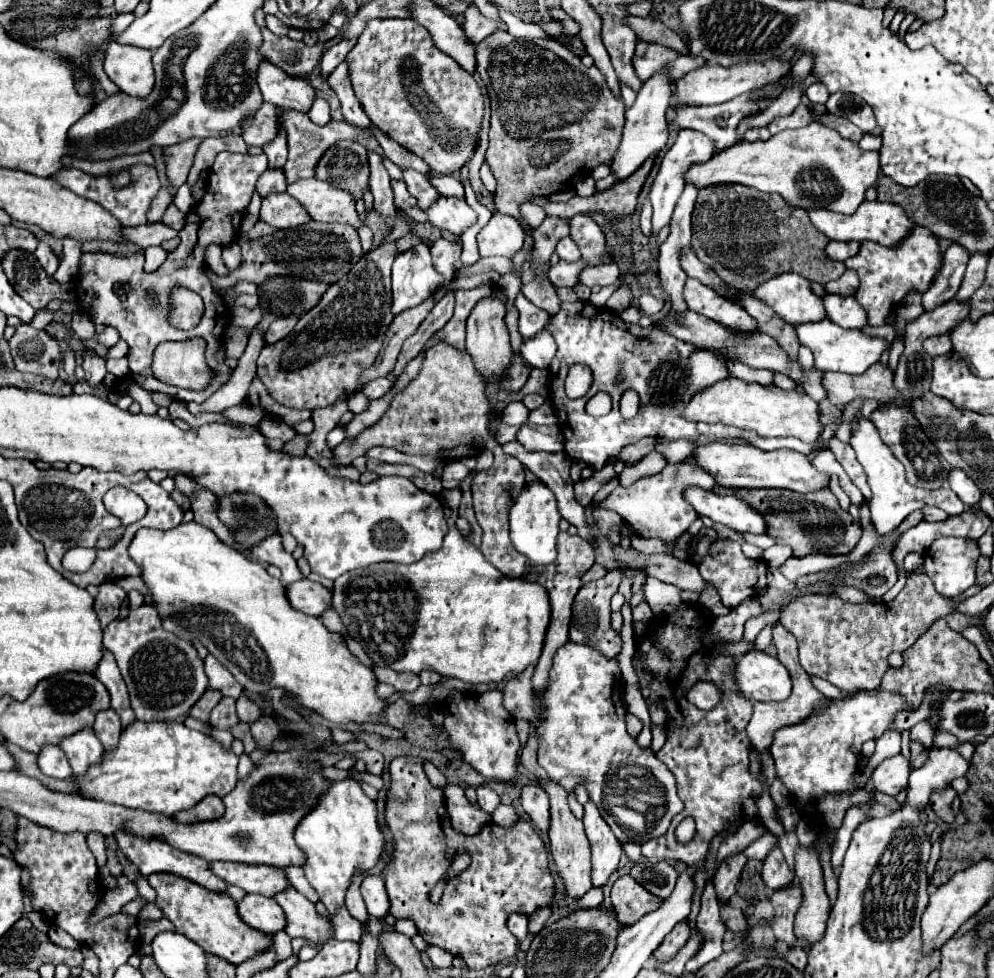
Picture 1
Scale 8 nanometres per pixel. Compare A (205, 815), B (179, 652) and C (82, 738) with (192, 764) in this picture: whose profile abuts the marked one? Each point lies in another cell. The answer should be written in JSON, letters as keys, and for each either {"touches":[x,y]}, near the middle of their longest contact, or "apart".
{"A":{"touches":[197,803]},"B":{"touches":[158,720]},"C":{"touches":[89,767]}}

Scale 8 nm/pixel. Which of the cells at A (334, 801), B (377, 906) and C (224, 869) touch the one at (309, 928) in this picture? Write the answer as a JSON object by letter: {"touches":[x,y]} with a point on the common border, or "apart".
{"A":{"touches":[332,927]},"B":"apart","C":{"touches":[281,891]}}

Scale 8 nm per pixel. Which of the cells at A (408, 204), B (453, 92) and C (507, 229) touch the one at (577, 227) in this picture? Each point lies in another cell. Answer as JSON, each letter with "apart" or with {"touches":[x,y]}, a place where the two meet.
{"A":"apart","B":"apart","C":"apart"}

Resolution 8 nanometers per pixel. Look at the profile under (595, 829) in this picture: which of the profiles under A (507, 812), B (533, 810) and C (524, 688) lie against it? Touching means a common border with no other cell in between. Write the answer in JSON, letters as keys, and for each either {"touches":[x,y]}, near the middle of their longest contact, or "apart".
{"A":"apart","B":"apart","C":{"touches":[605,821]}}

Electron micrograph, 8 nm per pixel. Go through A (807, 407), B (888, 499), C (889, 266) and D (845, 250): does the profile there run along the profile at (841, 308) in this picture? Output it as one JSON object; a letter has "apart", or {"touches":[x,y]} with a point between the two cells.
{"A":"apart","B":"apart","C":{"touches":[862,307]},"D":"apart"}

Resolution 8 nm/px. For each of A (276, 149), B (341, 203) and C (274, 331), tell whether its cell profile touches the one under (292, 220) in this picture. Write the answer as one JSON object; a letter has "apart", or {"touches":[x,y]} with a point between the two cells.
{"A":"apart","B":{"touches":[300,203]},"C":"apart"}

